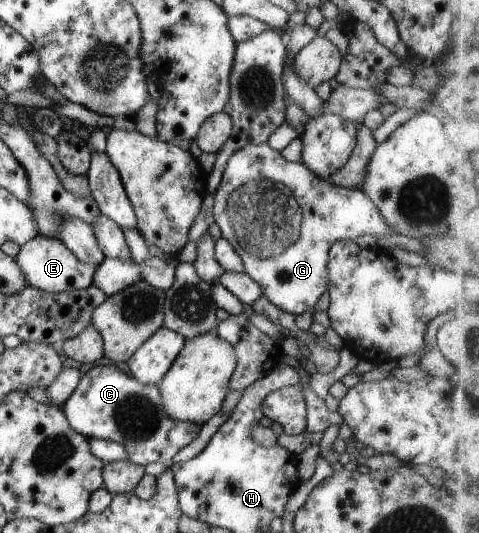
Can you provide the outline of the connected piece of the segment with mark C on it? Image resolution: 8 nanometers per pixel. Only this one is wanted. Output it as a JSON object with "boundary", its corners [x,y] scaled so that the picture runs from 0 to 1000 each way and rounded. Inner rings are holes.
{"boundary":[[[225,677],[207,679],[200,687],[192,687],[190,694],[173,700],[165,722],[127,765],[157,811],[182,824],[221,824],[261,837],[265,852],[269,852],[269,865],[299,878],[319,867],[357,869],[374,844],[399,833],[413,820],[422,803],[415,795],[370,792],[361,784],[353,784],[338,767],[330,724],[296,720],[280,707],[267,707],[261,698],[253,698]]]}

